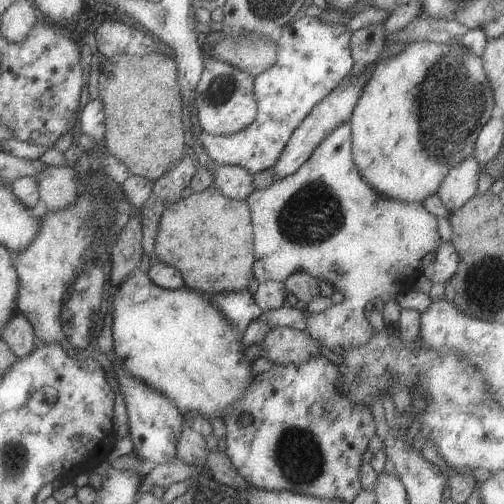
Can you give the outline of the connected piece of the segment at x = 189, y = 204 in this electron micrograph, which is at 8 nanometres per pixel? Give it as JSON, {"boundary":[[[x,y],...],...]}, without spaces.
{"boundary":[[[211,186],[179,199],[163,211],[155,255],[181,273],[188,289],[206,296],[247,288],[253,280],[253,233],[246,201],[230,199]]]}

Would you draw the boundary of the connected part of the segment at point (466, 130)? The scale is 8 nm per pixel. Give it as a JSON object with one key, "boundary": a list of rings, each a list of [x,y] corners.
{"boundary":[[[417,41],[405,43],[399,54],[389,56],[389,58],[385,58],[379,64],[373,66],[373,72],[371,72],[369,80],[365,82],[365,86],[361,90],[361,96],[359,96],[359,100],[357,100],[353,107],[350,119],[348,120],[351,129],[352,163],[363,179],[363,182],[369,188],[373,188],[379,196],[389,198],[389,200],[396,200],[397,202],[417,202],[417,204],[421,204],[427,196],[437,194],[437,189],[455,164],[461,164],[465,158],[469,158],[472,155],[476,136],[487,120],[491,118],[491,110],[493,110],[494,106],[492,88],[487,75],[484,73],[481,59],[473,56],[467,48],[463,48],[458,42],[451,42],[451,44]]]}

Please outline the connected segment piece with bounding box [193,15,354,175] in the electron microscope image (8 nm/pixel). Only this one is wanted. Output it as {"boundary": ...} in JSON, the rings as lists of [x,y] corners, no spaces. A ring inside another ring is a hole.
{"boundary":[[[298,15],[274,35],[277,44],[275,64],[254,76],[253,94],[257,102],[255,120],[235,134],[212,135],[201,131],[194,142],[203,146],[205,154],[224,165],[243,167],[249,174],[267,170],[277,162],[291,132],[311,112],[311,108],[327,96],[351,72],[351,31],[344,24],[325,24],[319,18]]]}

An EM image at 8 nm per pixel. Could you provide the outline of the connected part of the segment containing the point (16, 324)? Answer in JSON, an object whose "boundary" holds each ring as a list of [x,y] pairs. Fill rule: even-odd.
{"boundary":[[[21,312],[9,320],[2,340],[9,344],[20,359],[27,358],[40,345],[33,324]]]}

